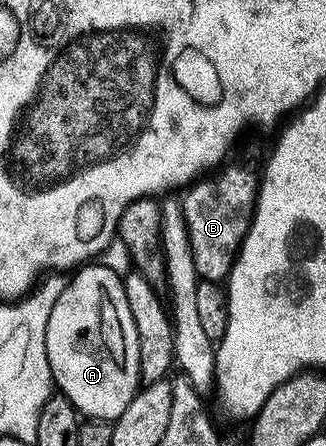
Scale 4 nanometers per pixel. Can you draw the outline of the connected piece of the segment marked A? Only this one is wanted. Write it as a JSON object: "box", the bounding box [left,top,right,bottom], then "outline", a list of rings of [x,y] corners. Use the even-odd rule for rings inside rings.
{"box":[46,262,142,422],"outline":[[[96,262],[81,267],[72,278],[48,314],[50,330],[46,330],[46,350],[55,387],[70,398],[81,417],[115,422],[126,414],[142,388],[138,326],[134,326],[130,302],[126,302],[124,280],[114,271]]]}

